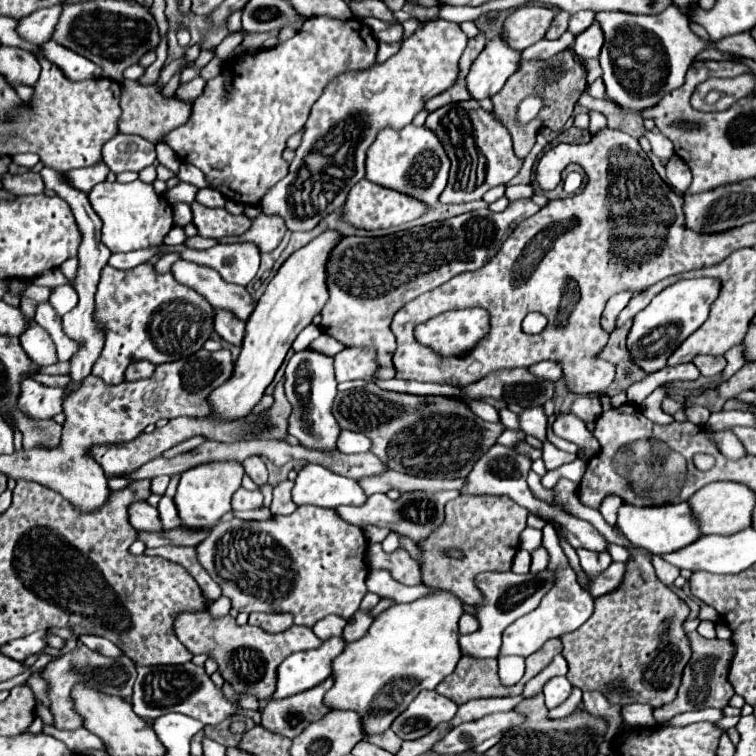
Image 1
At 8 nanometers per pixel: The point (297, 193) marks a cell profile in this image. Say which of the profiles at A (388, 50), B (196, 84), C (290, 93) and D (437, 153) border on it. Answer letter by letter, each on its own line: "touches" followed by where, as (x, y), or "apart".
A: touches (391, 55)
B: apart
C: touches (328, 82)
D: touches (375, 139)

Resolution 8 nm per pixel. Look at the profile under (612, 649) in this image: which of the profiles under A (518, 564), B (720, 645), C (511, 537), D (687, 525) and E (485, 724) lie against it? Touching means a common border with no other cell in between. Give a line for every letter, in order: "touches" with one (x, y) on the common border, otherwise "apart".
A: apart
B: touches (682, 674)
C: apart
D: touches (644, 549)
E: apart

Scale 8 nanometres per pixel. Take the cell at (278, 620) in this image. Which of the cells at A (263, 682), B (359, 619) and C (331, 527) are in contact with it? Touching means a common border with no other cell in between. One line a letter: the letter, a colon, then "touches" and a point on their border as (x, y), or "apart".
A: touches (266, 630)
B: apart
C: touches (275, 611)

